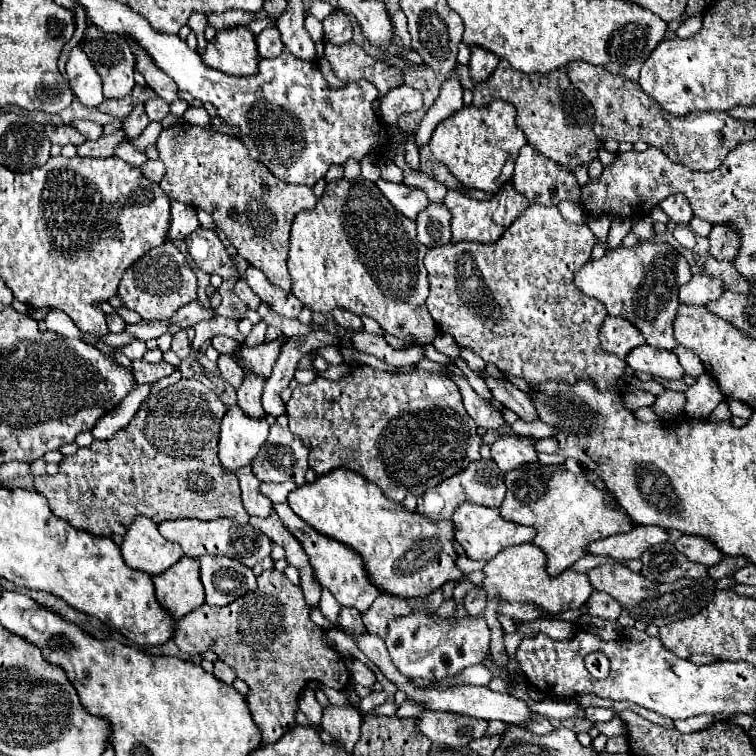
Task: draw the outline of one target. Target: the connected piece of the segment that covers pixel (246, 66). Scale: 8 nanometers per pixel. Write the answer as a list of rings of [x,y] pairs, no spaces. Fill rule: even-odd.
[[[231,28],[217,32],[215,40],[207,44],[201,60],[229,76],[253,76],[259,66],[255,36],[249,28]]]

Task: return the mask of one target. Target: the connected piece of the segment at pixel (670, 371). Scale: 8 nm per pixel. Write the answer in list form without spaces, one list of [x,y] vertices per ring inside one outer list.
[[[649,344],[633,348],[625,360],[635,372],[649,372],[655,378],[675,380],[675,378],[683,378],[685,374],[675,352],[651,348]]]

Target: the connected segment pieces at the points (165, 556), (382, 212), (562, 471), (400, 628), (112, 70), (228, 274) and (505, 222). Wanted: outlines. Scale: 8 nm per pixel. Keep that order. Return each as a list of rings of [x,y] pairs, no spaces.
[[[139,516],[129,526],[123,536],[121,552],[129,568],[143,570],[149,576],[163,574],[183,556],[179,544],[165,540],[159,534],[157,524],[145,516]]]
[[[357,178],[355,182],[349,182],[349,180],[337,180],[337,182],[331,182],[327,184],[325,188],[325,194],[323,198],[317,202],[317,206],[313,210],[303,210],[295,216],[293,220],[293,226],[291,226],[291,250],[289,250],[289,274],[291,274],[291,280],[293,280],[293,286],[291,286],[291,292],[301,300],[301,304],[305,304],[307,308],[311,308],[313,312],[321,312],[321,314],[329,314],[333,312],[335,308],[343,308],[343,310],[349,310],[351,314],[357,314],[357,316],[369,316],[373,320],[379,322],[379,326],[387,332],[387,334],[393,334],[397,338],[407,338],[407,336],[415,336],[417,342],[421,344],[431,344],[437,336],[437,328],[435,328],[435,322],[425,306],[425,298],[427,298],[427,292],[429,292],[429,284],[427,284],[427,270],[423,266],[423,258],[425,258],[425,246],[419,244],[417,240],[417,232],[415,232],[415,222],[411,222],[409,218],[405,218],[401,212],[393,210],[393,206],[389,204],[389,200],[379,194],[379,188],[373,184],[373,182],[367,182],[363,178]]]
[[[523,464],[505,474],[505,486],[507,496],[499,510],[503,520],[537,530],[533,544],[545,552],[545,570],[551,576],[561,574],[575,560],[585,556],[589,542],[631,530],[629,518],[607,506],[609,496],[603,490],[595,488],[583,474],[571,474],[563,464]]]
[[[411,612],[409,616],[401,616],[389,624],[389,634],[385,638],[387,650],[399,668],[399,672],[407,678],[423,678],[437,680],[453,676],[467,666],[483,664],[485,650],[491,642],[491,630],[485,624],[483,616],[467,616],[467,618],[439,618],[433,620],[429,612]]]
[[[89,22],[81,48],[103,80],[105,98],[123,98],[131,94],[135,86],[135,56],[123,36],[111,36],[111,32],[103,32],[103,28]]]
[[[197,228],[191,232],[191,236],[185,238],[187,250],[193,258],[193,262],[207,274],[219,274],[223,280],[237,278],[237,266],[227,254],[223,242],[215,236],[213,230]]]
[[[505,184],[489,202],[479,202],[473,198],[467,198],[465,194],[457,190],[447,190],[447,196],[443,200],[447,210],[451,212],[451,242],[463,242],[463,240],[473,240],[481,244],[493,244],[501,238],[501,234],[511,226],[515,218],[521,216],[521,212],[527,208],[527,200],[517,194],[509,184]]]

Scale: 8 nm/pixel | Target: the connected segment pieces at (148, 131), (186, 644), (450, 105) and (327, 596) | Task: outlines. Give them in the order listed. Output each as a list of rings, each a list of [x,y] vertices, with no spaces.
[[[149,122],[149,126],[137,138],[127,138],[127,142],[135,144],[135,148],[139,148],[139,152],[145,152],[147,146],[153,146],[157,142],[157,136],[159,136],[161,128],[163,126],[159,122]]]
[[[273,568],[257,576],[255,592],[247,592],[247,596],[241,596],[239,600],[223,608],[203,604],[177,622],[173,642],[181,652],[203,654],[207,650],[213,650],[219,656],[219,660],[225,662],[237,674],[237,678],[247,682],[247,704],[255,724],[261,730],[261,744],[273,744],[285,732],[297,726],[295,714],[299,710],[299,692],[305,688],[307,682],[317,680],[331,688],[347,688],[349,684],[345,660],[339,652],[335,652],[323,642],[321,628],[315,622],[311,622],[309,610],[311,608],[305,602],[299,584],[291,584],[283,572]]]
[[[453,76],[453,78],[445,80],[439,98],[429,108],[429,112],[425,114],[425,118],[421,120],[421,124],[419,124],[417,132],[415,132],[415,146],[417,146],[417,150],[421,150],[429,142],[431,132],[435,130],[435,126],[441,120],[445,120],[447,116],[455,114],[461,108],[463,108],[463,90],[461,90],[459,78]]]
[[[323,588],[323,596],[321,596],[321,612],[323,612],[323,616],[327,618],[329,624],[339,626],[339,610],[341,610],[339,602],[331,596],[331,592],[327,592],[327,590]]]

